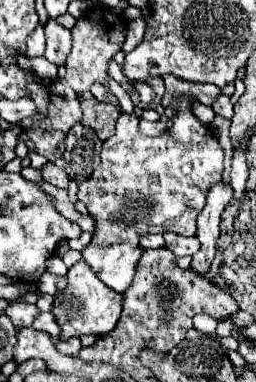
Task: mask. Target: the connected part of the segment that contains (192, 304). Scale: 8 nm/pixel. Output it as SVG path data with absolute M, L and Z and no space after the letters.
M167 248L161 250L145 250L143 258L139 260L137 274L133 278L133 284L125 290L125 300L123 300L123 312L121 318L115 326L113 332L97 338L97 342L91 348L81 350L83 360L101 360L105 362L107 358L107 348L109 348L109 358L111 350L115 346L135 346L129 350L141 350L141 344L147 346L157 346L161 348L161 342L181 342L185 338L185 332L191 328L191 320L195 314L205 312L211 314L213 318L221 320L233 312L237 312L237 302L233 300L231 294L221 292L213 282L205 280L199 276L195 270L181 270L175 266L175 254Z

